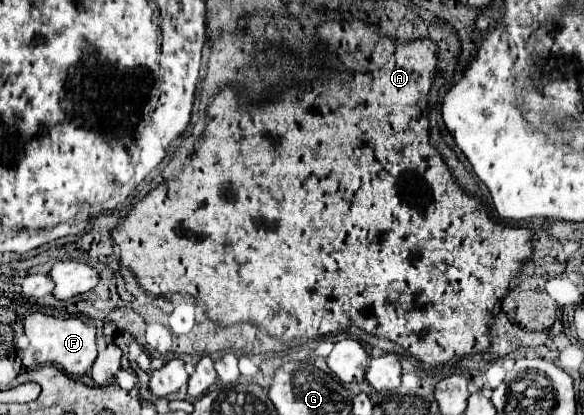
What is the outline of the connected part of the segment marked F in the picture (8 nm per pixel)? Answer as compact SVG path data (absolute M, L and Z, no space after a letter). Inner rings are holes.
M30 314L24 320L24 332L30 340L28 350L22 356L24 368L36 368L40 364L56 364L68 374L86 374L96 360L96 328L80 318L54 318L44 314Z

